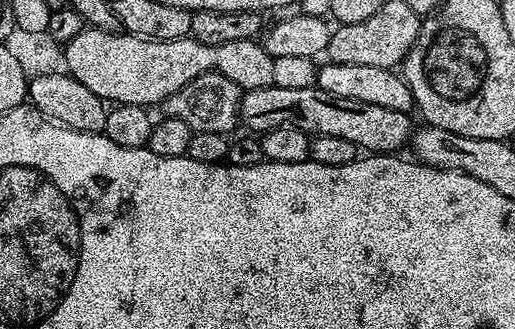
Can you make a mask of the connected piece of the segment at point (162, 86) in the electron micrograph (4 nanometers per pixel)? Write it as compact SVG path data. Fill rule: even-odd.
M83 27L76 38L64 46L66 52L65 71L84 82L92 94L114 104L161 105L172 94L176 94L188 82L202 72L224 74L243 90L269 88L272 85L272 62L274 61L258 40L224 42L224 46L208 46L193 38L156 42L136 38L122 32L105 32L99 28Z

